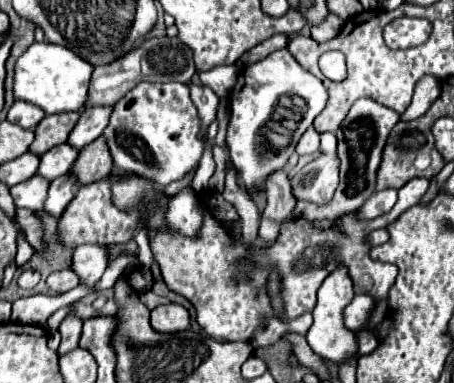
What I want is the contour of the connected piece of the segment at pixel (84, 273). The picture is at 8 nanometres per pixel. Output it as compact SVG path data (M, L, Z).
M82 245L74 251L72 257L72 271L78 273L78 277L82 279L80 283L88 283L86 279L92 279L92 283L100 281L102 273L106 271L106 249L98 247L98 245Z

